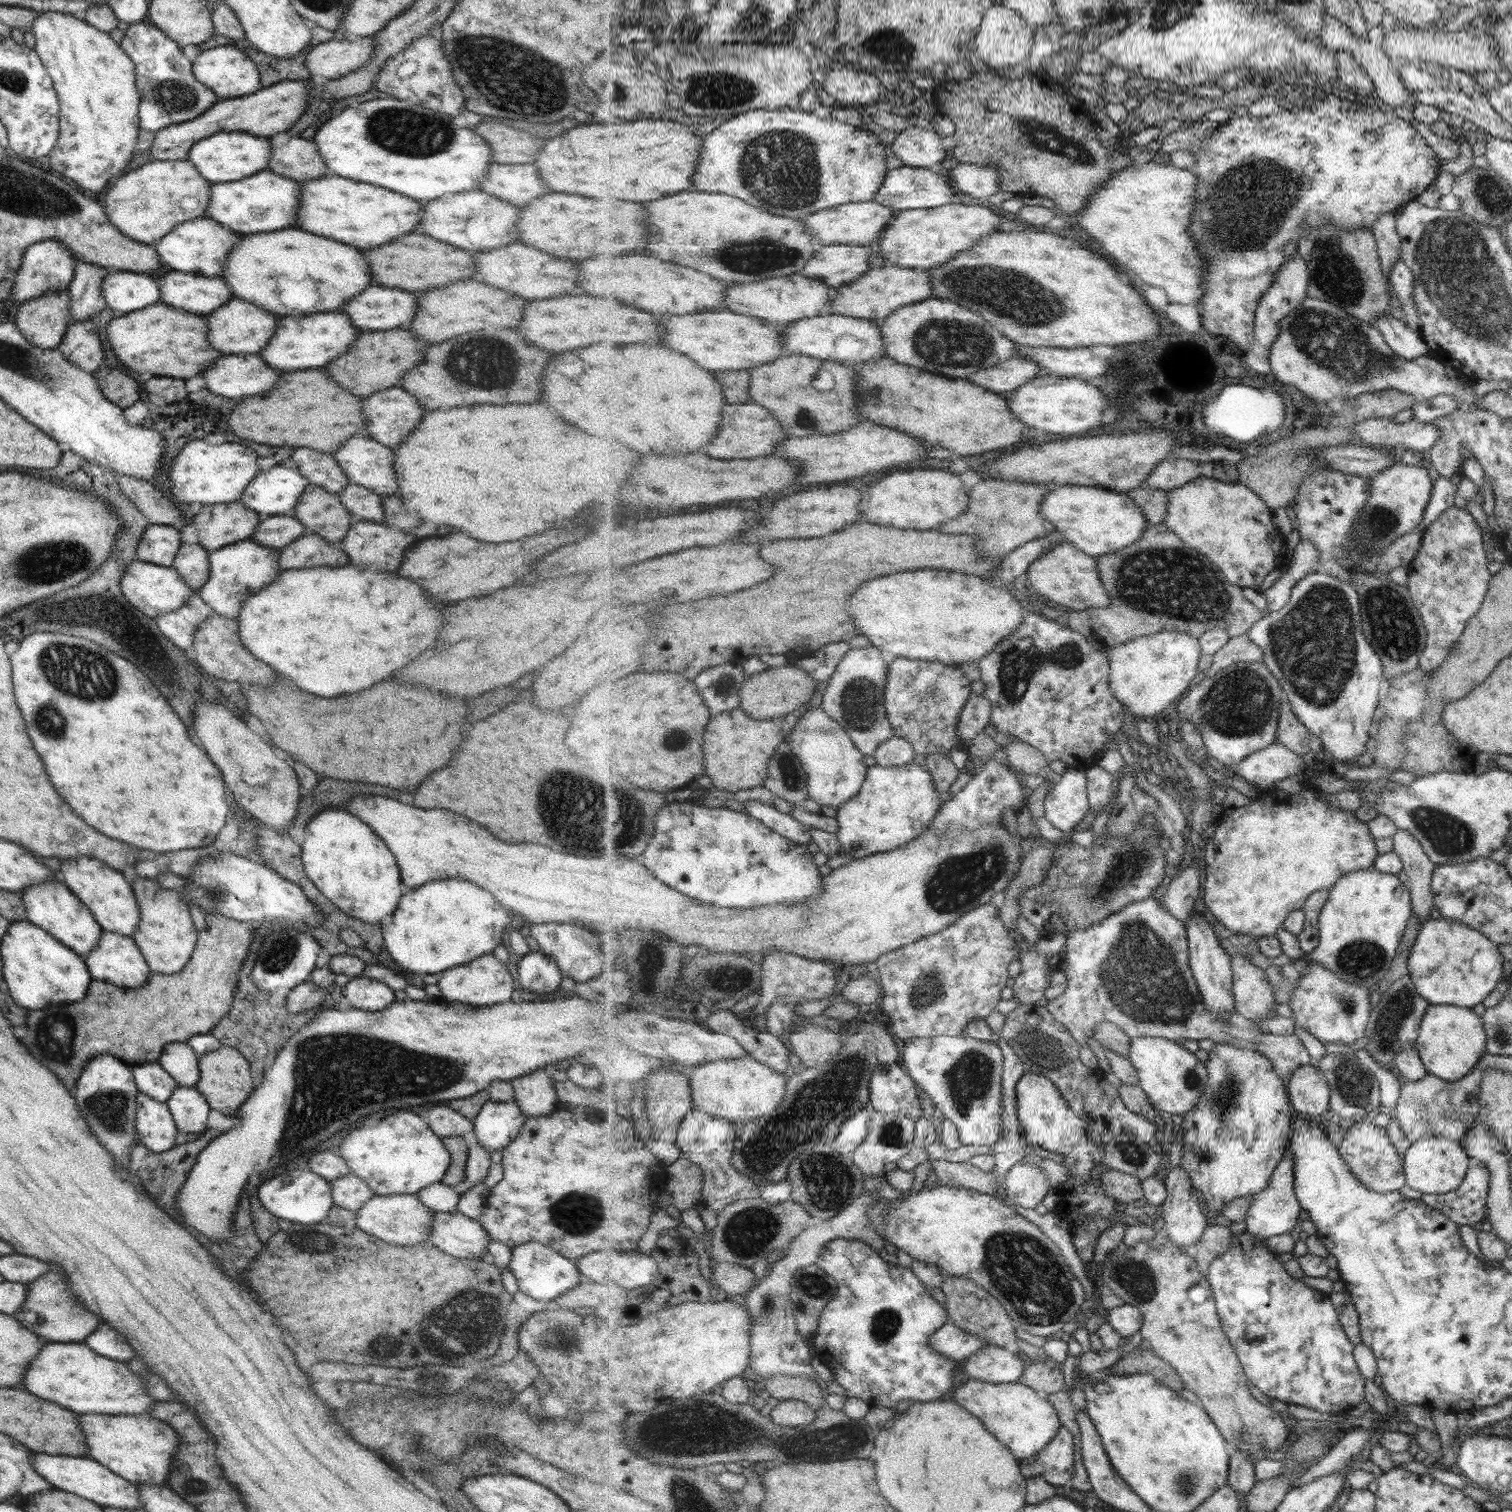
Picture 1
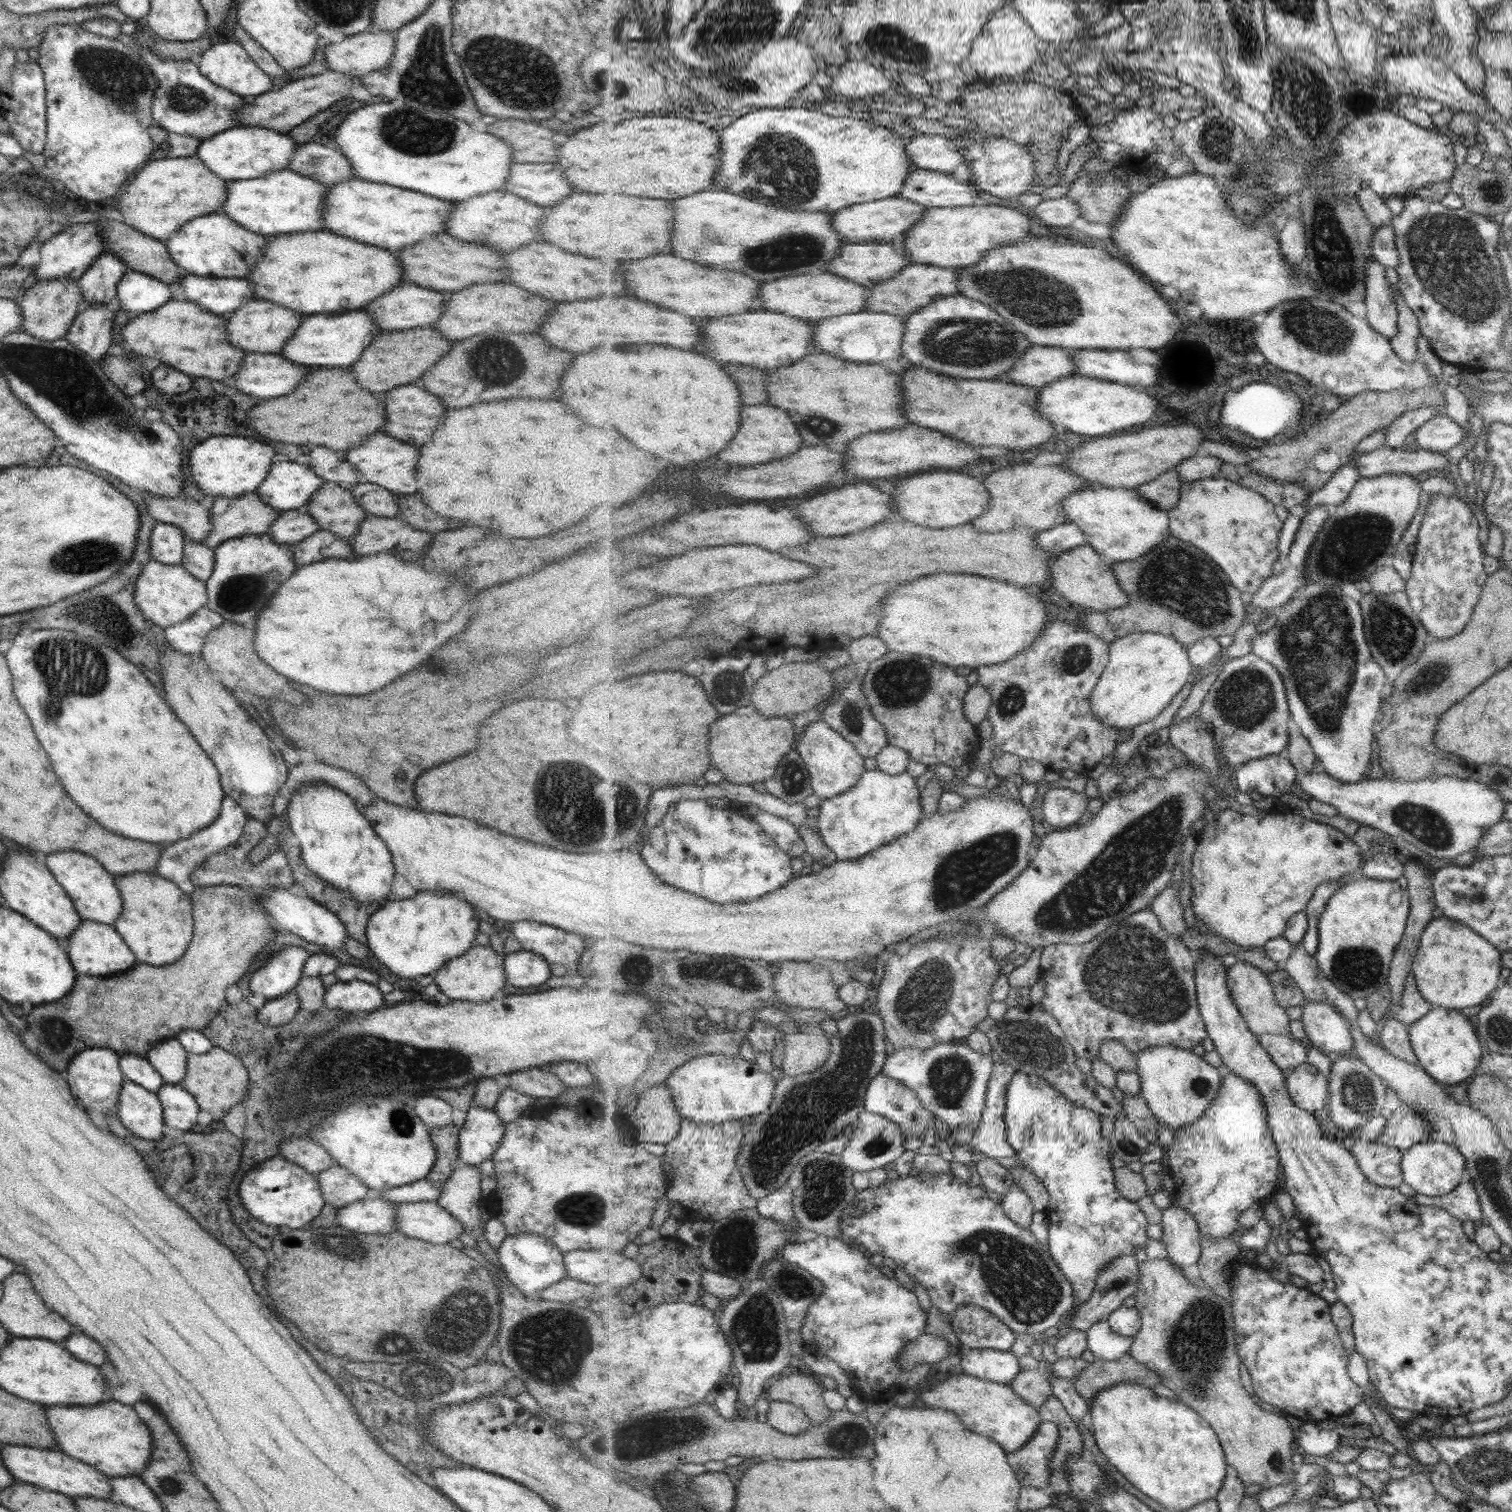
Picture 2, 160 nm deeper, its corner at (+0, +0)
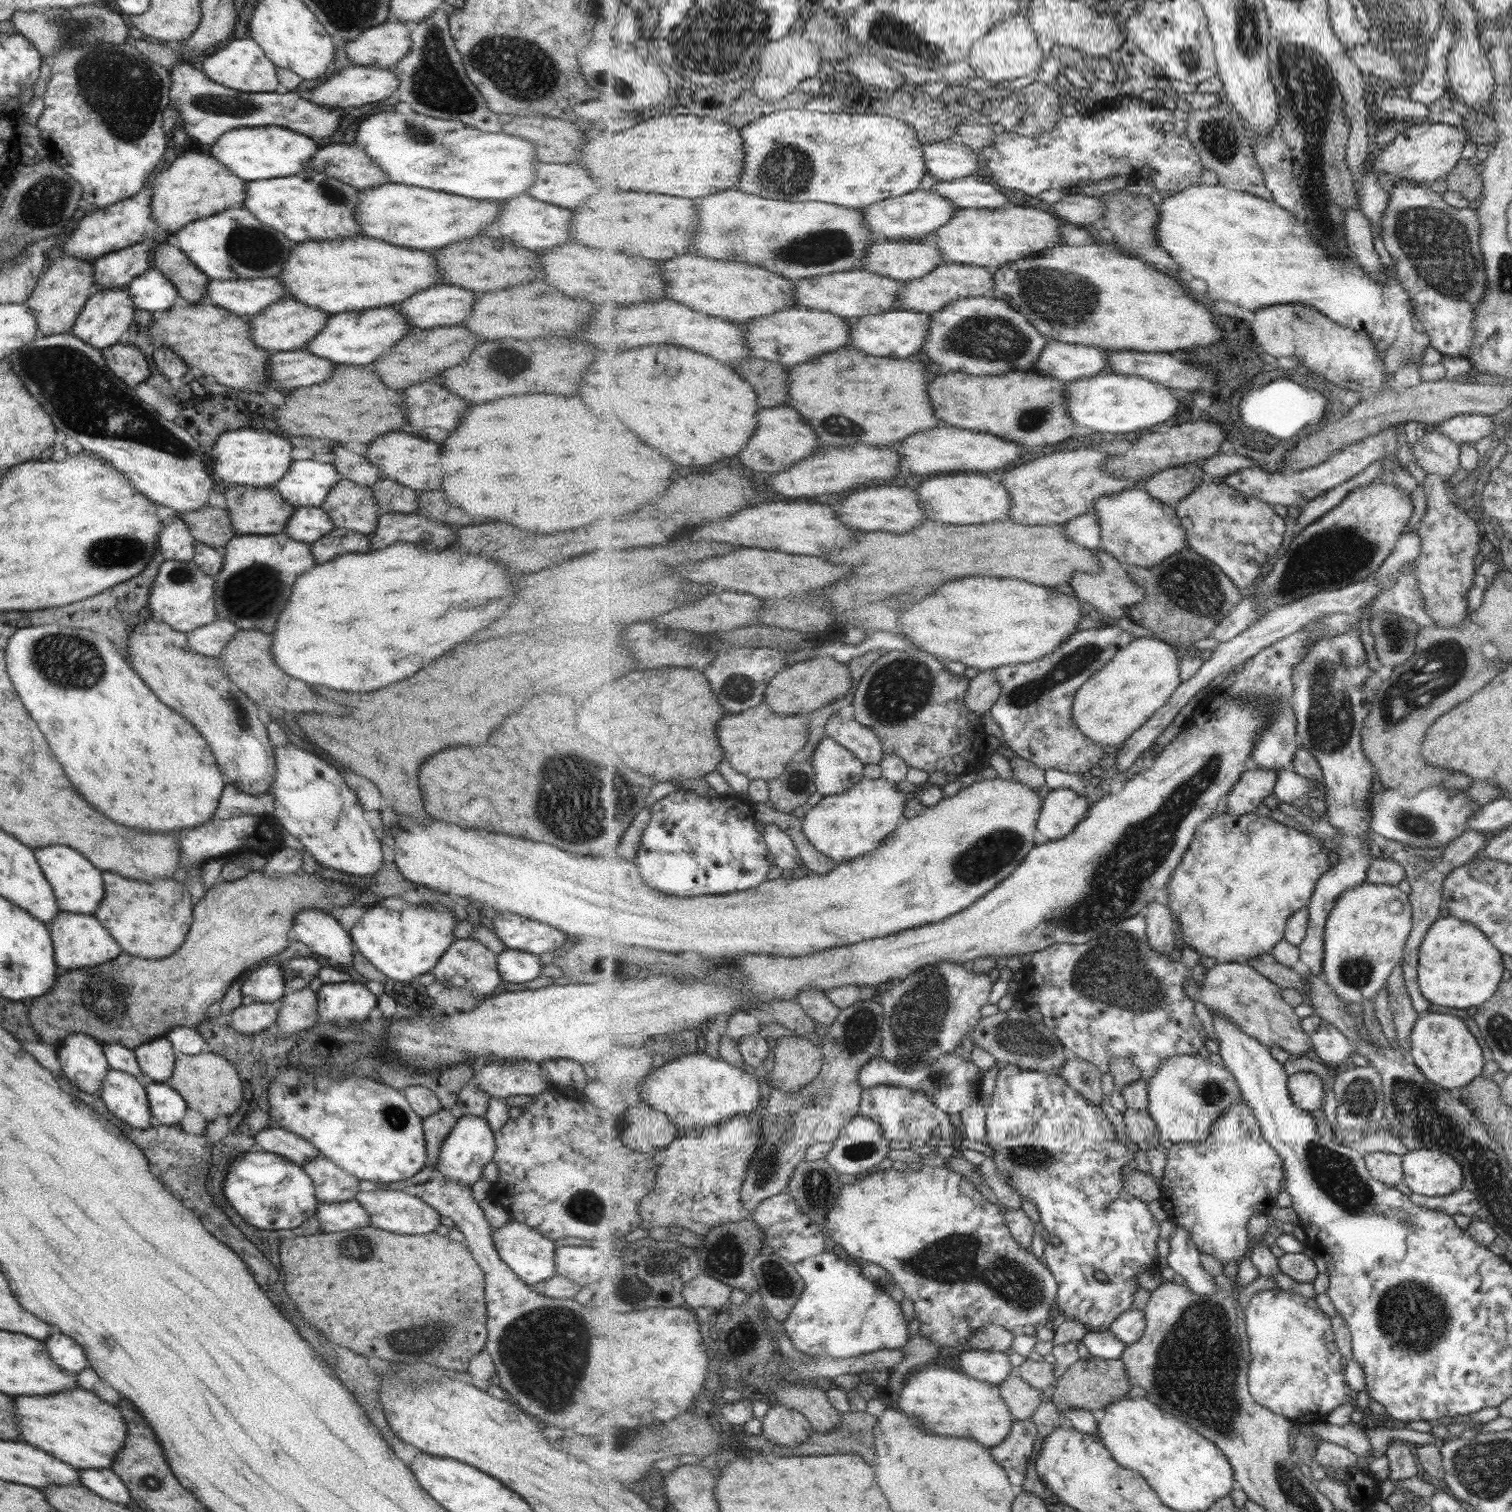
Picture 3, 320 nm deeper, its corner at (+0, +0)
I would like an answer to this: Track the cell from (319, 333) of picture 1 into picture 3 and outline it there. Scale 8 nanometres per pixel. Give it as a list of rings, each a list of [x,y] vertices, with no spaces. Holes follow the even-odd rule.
[[[395,306],[339,312],[331,314],[328,318],[325,328],[308,342],[305,351],[309,350],[311,354],[327,358],[335,364],[353,364],[353,366],[371,364],[388,348],[407,336],[411,329],[406,318]]]

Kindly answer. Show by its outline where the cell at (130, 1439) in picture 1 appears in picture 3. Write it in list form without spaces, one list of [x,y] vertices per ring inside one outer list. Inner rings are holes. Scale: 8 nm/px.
[[[79,1387],[63,1389],[43,1396],[12,1396],[12,1415],[21,1441],[54,1456],[75,1469],[110,1468],[112,1456],[120,1449],[124,1439],[124,1424],[114,1405],[99,1400],[93,1393]]]

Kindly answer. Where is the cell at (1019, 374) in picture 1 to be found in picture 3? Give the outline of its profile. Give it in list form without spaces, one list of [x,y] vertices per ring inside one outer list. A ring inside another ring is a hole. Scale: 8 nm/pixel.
[[[1048,341],[1033,370],[1063,383],[1089,378],[1106,372],[1112,351],[1115,350],[1079,343],[1067,344],[1067,341]]]

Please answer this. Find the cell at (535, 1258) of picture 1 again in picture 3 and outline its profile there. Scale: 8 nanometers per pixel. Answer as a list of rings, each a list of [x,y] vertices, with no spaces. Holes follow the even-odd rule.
[[[510,1220],[509,1222],[505,1222],[505,1226],[493,1229],[491,1238],[499,1258],[526,1285],[541,1282],[557,1274],[553,1262],[554,1250],[557,1245],[552,1240],[539,1234],[535,1229]]]

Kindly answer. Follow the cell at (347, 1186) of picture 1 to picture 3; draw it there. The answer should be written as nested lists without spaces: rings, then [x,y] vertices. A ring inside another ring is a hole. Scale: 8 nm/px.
[[[317,1156],[302,1164],[311,1179],[314,1197],[319,1203],[340,1203],[351,1200],[360,1191],[359,1180],[341,1170],[331,1159]]]

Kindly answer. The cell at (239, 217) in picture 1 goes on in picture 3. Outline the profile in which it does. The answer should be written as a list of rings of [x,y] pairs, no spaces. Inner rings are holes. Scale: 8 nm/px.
[[[311,168],[293,176],[246,183],[245,195],[243,207],[254,214],[257,220],[293,242],[337,240],[361,235],[360,226],[354,219],[354,210],[360,201],[359,191]]]

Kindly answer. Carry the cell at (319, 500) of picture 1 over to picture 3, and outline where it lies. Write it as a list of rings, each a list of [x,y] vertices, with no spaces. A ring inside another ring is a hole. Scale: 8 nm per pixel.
[[[343,478],[328,492],[319,507],[329,515],[335,527],[368,536],[376,529],[381,513],[369,487]]]

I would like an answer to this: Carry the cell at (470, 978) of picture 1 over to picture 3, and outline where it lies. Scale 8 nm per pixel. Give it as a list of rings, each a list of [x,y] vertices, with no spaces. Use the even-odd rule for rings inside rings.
[[[454,938],[451,944],[448,944],[445,952],[437,959],[430,973],[434,976],[435,981],[443,983],[447,989],[461,989],[485,996],[493,995],[494,988],[501,982],[496,969],[496,955],[473,938]]]

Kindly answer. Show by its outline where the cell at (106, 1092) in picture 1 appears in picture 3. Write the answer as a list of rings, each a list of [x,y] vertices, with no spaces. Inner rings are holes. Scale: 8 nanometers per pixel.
[[[69,1033],[55,1049],[57,1062],[69,1083],[85,1094],[95,1094],[101,1090],[101,1082],[109,1068],[100,1043],[83,1033]]]

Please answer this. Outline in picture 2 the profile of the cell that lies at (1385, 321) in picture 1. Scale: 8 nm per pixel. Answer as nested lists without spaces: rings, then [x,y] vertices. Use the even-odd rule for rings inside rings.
[[[1376,259],[1367,264],[1365,287],[1366,319],[1371,326],[1392,339],[1397,334],[1395,290],[1391,287],[1385,266]]]

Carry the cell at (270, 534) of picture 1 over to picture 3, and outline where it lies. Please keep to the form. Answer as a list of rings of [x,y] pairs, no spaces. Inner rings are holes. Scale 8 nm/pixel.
[[[296,507],[283,533],[293,540],[311,545],[334,527],[333,521],[321,507]]]

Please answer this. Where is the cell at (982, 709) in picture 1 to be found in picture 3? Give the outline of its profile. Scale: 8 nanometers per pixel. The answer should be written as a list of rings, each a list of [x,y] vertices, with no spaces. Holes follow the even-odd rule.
[[[995,669],[981,671],[978,676],[971,679],[966,704],[972,711],[982,715],[993,708],[1002,691],[1001,684],[995,679]]]

